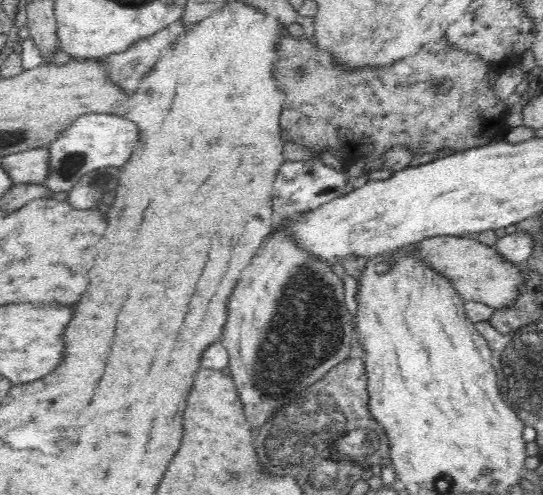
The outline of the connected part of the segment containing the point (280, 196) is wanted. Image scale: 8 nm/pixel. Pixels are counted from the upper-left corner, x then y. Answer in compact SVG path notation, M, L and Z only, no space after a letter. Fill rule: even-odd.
M319 158L304 162L286 162L274 182L274 222L294 216L294 214L312 211L338 198L346 190L346 172L342 173L332 166L323 164Z

